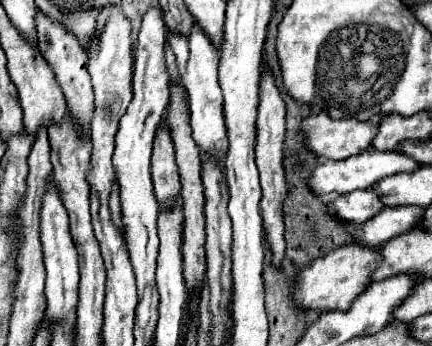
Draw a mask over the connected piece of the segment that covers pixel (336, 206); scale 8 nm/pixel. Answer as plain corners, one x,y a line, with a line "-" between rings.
374,188
354,190
330,202
330,210
338,218
346,222
356,222
356,224
364,224
366,220
372,220
376,212
382,212
384,208
386,206
378,200
378,192
374,192

